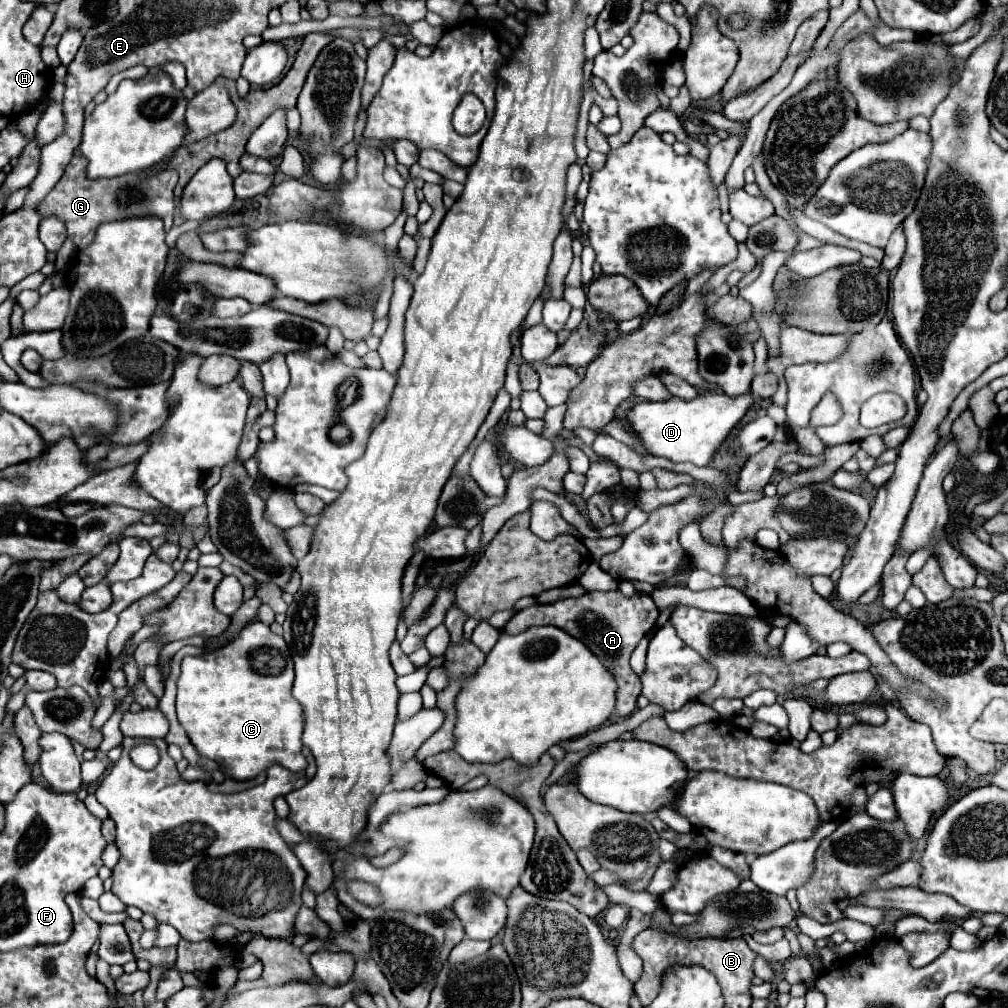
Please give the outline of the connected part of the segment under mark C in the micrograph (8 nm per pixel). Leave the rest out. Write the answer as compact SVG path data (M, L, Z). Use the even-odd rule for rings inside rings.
M253 621L243 627L243 631L231 643L201 657L183 657L181 675L177 679L177 717L199 755L225 767L229 777L237 781L257 777L271 763L279 763L289 771L301 771L307 765L305 757L301 755L303 709L291 695L291 687L293 659L287 643L283 637L273 635L267 625Z

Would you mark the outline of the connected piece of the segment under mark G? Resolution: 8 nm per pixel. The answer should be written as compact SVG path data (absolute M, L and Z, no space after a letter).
M73 157L69 167L65 169L59 185L43 199L39 205L39 215L57 215L65 221L69 239L77 245L77 249L85 249L95 237L95 231L101 223L107 221L119 221L127 217L141 217L141 215L157 215L163 219L165 229L169 231L173 227L175 217L175 185L179 177L175 169L155 173L149 179L143 179L139 173L127 173L121 177L111 179L87 179L85 175L85 159Z

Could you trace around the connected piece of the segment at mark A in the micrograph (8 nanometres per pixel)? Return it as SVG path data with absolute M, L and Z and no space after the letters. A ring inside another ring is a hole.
M591 591L581 597L561 599L551 605L533 605L517 611L517 615L505 625L507 633L523 633L535 625L555 625L575 639L583 641L599 661L611 671L617 683L617 705L615 713L621 717L629 717L637 709L637 697L641 693L639 675L631 669L629 657L637 643L651 631L659 617L659 609L655 601L647 593L635 593L627 599L621 591Z

